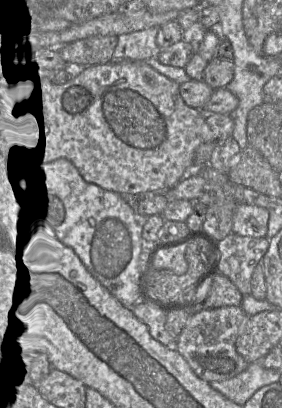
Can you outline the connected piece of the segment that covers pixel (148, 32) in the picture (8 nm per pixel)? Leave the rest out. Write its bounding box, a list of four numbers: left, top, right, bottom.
[110,27,161,62]

